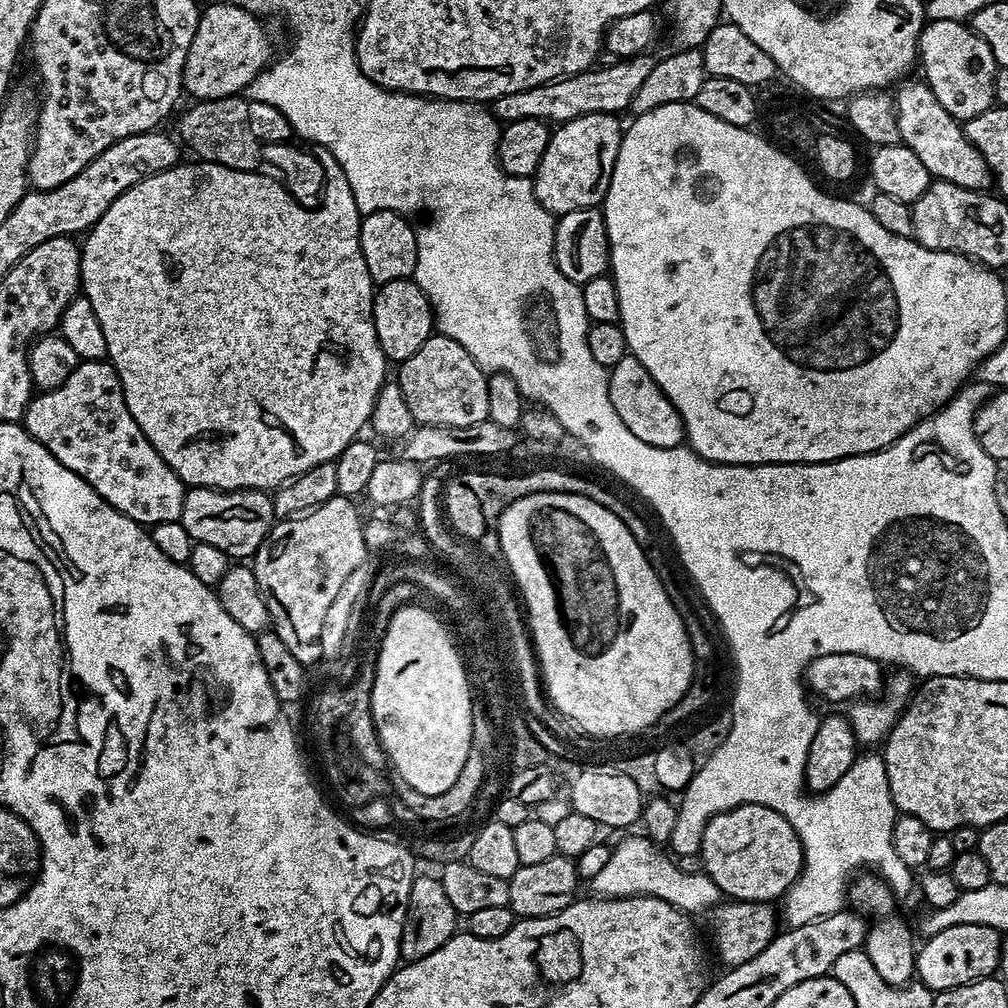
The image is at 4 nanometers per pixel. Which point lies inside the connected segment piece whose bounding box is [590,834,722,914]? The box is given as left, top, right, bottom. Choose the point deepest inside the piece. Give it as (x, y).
(637, 867)

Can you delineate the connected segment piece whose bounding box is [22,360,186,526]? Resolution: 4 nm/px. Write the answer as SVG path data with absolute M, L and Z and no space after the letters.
M85 360L76 367L74 374L70 374L70 378L66 378L66 382L62 382L62 386L33 395L24 409L22 427L39 444L46 446L46 450L66 466L66 470L74 470L74 474L85 480L111 508L117 508L145 526L179 520L186 486L162 459L160 452L154 450L146 434L142 434L138 422L134 422L122 394L120 379L111 364L102 360Z

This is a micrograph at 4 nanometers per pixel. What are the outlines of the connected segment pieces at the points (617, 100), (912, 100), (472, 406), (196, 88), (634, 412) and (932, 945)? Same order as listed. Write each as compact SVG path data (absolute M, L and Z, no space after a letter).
M644 54L635 58L620 58L612 62L616 64L610 65L609 68L593 66L587 72L563 76L561 80L554 80L550 84L534 86L530 90L522 90L514 94L502 94L496 100L491 101L490 111L501 122L538 118L556 126L586 114L623 113L623 108L631 109L634 94L638 94L650 70L654 70L656 60L652 58L647 60L648 58Z
M908 78L895 89L894 103L896 105L896 121L900 143L912 148L922 166L937 180L954 182L954 186L969 188L975 192L987 189L993 183L992 172L986 166L986 158L978 154L976 147L964 137L964 125L934 98L923 79Z
M439 334L429 336L399 368L398 383L417 425L474 426L474 422L488 419L488 376L454 338Z
M230 2L205 7L186 54L183 91L187 95L189 92L196 102L243 93L252 79L274 59L272 40L260 24L263 24L261 17L255 12L247 12Z
M629 354L610 369L608 393L614 411L618 413L618 418L622 418L626 430L642 438L642 442L659 448L678 448L685 443L684 424L680 421L678 410L654 382L654 378L650 378L646 366L642 366L638 358Z
M961 922L948 924L936 932L916 954L916 975L919 983L925 984L932 993L945 992L958 986L966 986L975 980L989 979L1000 966L1001 929Z

